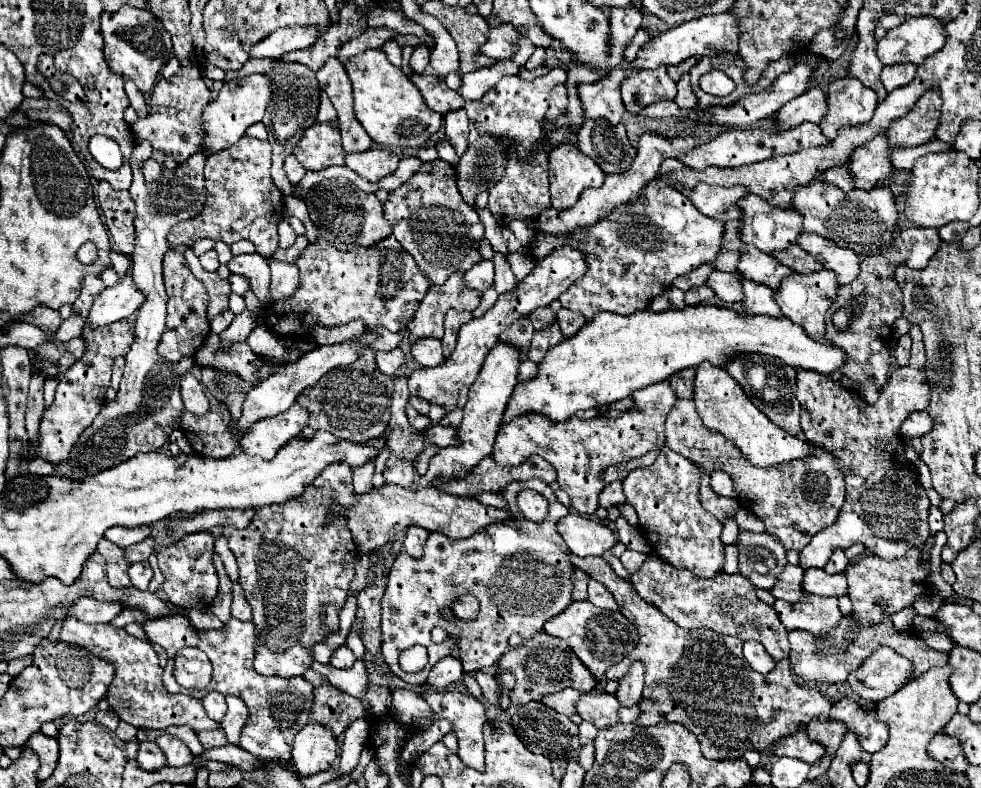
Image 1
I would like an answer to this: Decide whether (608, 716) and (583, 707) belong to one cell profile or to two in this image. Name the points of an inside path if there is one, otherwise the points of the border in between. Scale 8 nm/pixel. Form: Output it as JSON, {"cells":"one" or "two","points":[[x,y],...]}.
{"cells":"one","points":[[606,712]]}

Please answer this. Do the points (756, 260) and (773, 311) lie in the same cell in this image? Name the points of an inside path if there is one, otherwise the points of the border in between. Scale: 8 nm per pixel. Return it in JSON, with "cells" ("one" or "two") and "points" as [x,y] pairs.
{"cells":"two","points":[[739,274],[745,275],[745,278],[752,279],[753,282],[763,283],[765,286],[772,288],[775,292]]}

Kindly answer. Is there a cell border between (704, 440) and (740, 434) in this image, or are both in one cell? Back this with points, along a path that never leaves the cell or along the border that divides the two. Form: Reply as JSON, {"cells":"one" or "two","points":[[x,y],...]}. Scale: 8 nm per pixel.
{"cells":"two","points":[[702,421],[709,430],[719,431],[725,438],[728,438],[737,446],[737,450],[740,450],[741,454],[744,454]]}

